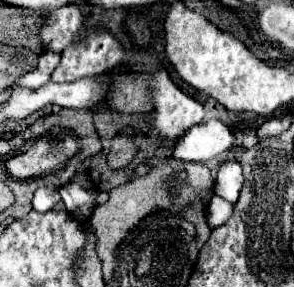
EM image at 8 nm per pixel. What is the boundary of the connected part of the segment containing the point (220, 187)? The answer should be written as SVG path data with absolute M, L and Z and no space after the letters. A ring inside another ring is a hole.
M229 160L229 162L221 164L213 190L215 190L217 196L227 200L231 206L235 206L235 202L239 198L241 184L243 184L243 174L241 174L239 162L237 160Z

